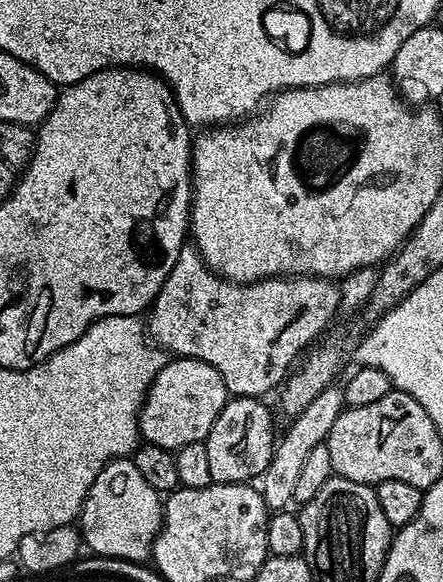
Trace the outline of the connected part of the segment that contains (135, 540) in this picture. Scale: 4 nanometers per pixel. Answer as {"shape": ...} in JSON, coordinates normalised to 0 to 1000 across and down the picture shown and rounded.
{"shape":[[[300,787],[257,789],[208,826],[181,887],[183,931],[242,960],[287,960],[318,967],[341,959],[348,924],[366,905],[368,859],[361,845],[325,826]]]}

